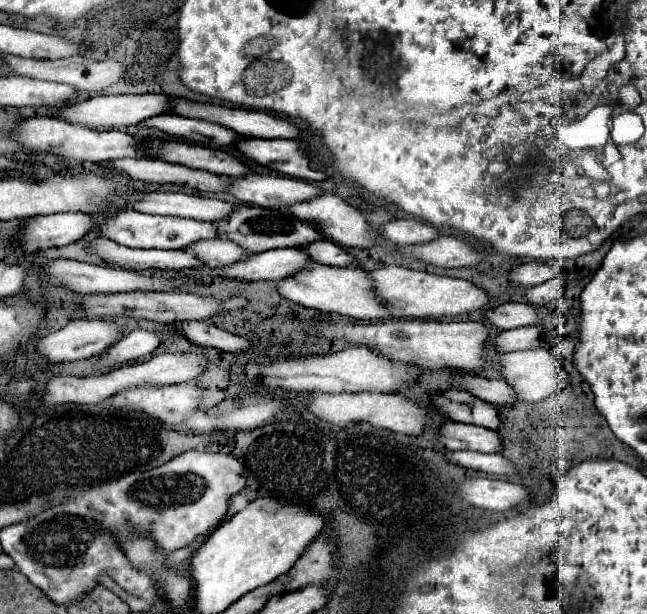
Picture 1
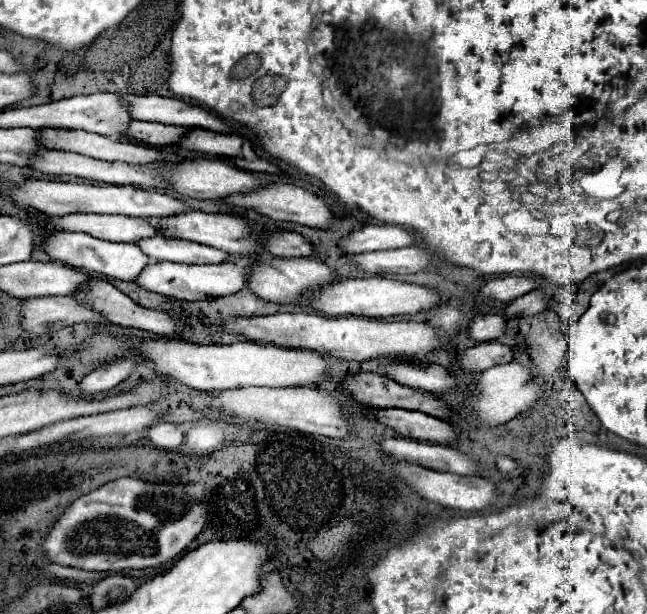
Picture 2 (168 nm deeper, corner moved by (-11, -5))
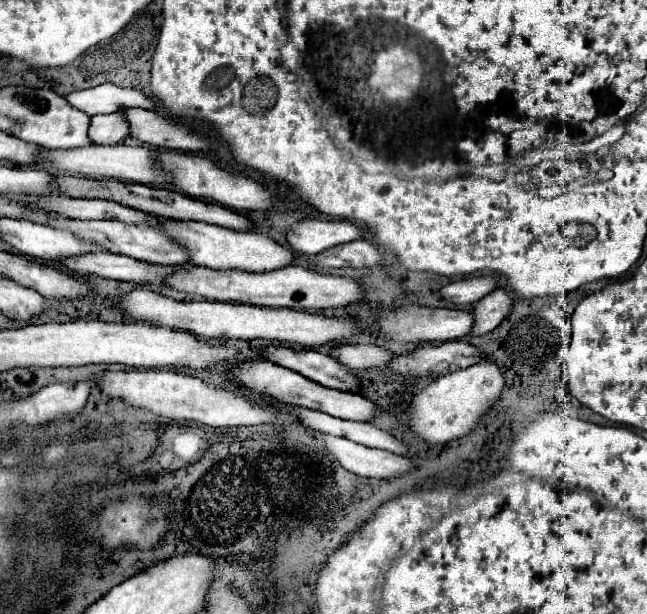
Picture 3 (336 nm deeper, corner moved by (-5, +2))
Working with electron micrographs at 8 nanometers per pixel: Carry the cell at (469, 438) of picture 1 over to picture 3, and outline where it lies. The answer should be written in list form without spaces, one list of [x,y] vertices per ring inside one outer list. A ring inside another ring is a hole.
[[[270,361],[244,363],[242,367],[236,367],[232,371],[232,379],[236,383],[240,383],[244,389],[270,395],[270,397],[274,397],[274,399],[278,399],[282,403],[290,403],[290,405],[298,405],[298,407],[306,407],[306,409],[316,409],[316,411],[322,411],[326,415],[334,415],[338,419],[370,421],[370,419],[374,419],[380,413],[380,407],[376,403],[372,403],[370,399],[362,397],[362,395],[354,395],[354,393],[344,393],[344,391],[322,387],[322,385],[302,377],[300,373],[296,373],[292,369],[280,367],[280,365],[270,363]]]

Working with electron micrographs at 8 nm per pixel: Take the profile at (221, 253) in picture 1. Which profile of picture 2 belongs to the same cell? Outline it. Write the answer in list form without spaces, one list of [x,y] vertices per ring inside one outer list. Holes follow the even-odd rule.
[[[154,236],[152,240],[138,240],[136,246],[156,262],[176,262],[182,264],[220,264],[228,258],[226,252],[216,250],[212,246],[204,246],[188,240],[168,240],[162,236]]]

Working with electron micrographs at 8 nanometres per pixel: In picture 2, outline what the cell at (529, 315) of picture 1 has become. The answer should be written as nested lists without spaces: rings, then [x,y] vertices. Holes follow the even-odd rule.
[[[480,314],[474,316],[466,328],[468,336],[476,342],[490,342],[496,340],[504,334],[506,330],[506,322],[500,316],[488,316],[488,314]]]

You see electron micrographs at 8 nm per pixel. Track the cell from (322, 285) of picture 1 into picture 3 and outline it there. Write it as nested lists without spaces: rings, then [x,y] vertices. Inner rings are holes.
[[[164,221],[160,229],[170,233],[170,237],[174,237],[180,245],[186,245],[186,249],[190,249],[190,261],[200,267],[238,269],[246,273],[268,273],[296,263],[296,255],[292,249],[256,231],[232,231],[200,221]]]

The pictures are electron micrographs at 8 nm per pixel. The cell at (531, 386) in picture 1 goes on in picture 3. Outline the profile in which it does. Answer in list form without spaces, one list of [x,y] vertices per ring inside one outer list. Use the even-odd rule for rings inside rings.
[[[490,361],[476,363],[472,367],[454,371],[450,375],[438,377],[418,395],[414,395],[408,413],[408,427],[428,445],[446,443],[458,437],[472,433],[484,415],[494,407],[494,403],[502,397],[506,381],[498,367]]]

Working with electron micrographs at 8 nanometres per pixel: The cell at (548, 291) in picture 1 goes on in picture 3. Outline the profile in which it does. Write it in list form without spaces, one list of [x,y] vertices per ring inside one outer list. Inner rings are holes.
[[[496,289],[494,293],[486,295],[482,301],[474,307],[474,329],[472,335],[490,333],[490,329],[496,329],[502,319],[506,319],[512,311],[512,295],[506,289]]]

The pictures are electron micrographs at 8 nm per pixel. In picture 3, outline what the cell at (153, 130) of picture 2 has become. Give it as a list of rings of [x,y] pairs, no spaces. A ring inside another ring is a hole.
[[[122,111],[110,115],[94,115],[88,133],[96,145],[114,145],[130,135],[130,125]]]

